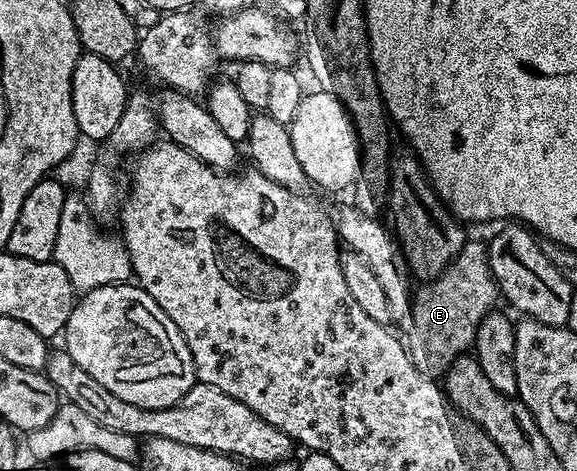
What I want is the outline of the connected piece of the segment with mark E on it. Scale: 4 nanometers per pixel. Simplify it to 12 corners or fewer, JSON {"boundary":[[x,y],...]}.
{"boundary":[[468,241],[413,292],[410,359],[445,376],[500,296]]}

